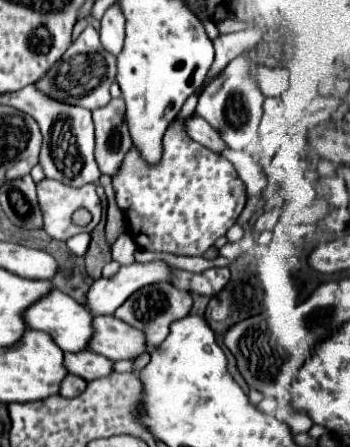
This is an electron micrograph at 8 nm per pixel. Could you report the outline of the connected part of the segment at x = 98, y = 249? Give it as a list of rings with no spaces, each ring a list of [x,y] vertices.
[[[99,184],[96,187],[97,194],[102,203],[103,214],[101,221],[98,224],[98,228],[92,230],[92,240],[90,240],[90,246],[84,254],[84,266],[86,266],[86,274],[90,278],[100,278],[100,272],[104,268],[104,264],[108,264],[112,260],[110,256],[110,248],[106,248],[106,238],[105,238],[105,225],[106,225],[106,212],[107,212],[107,198],[105,191]]]

